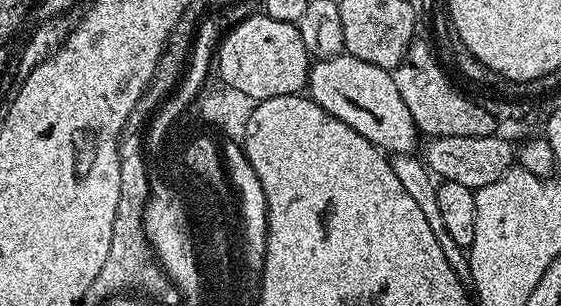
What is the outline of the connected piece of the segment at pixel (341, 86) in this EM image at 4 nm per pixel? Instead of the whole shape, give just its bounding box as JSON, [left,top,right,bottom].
[308,56,420,153]

